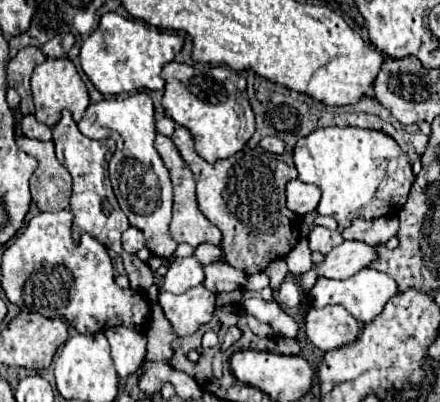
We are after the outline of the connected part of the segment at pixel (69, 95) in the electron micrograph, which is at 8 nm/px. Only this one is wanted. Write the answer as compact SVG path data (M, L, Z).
M47 58L43 64L39 64L31 74L31 92L33 92L33 102L37 108L35 118L49 128L57 124L57 120L61 118L61 110L69 110L73 114L73 120L79 122L81 116L85 114L85 108L89 106L87 86L69 58L55 58L55 60Z

